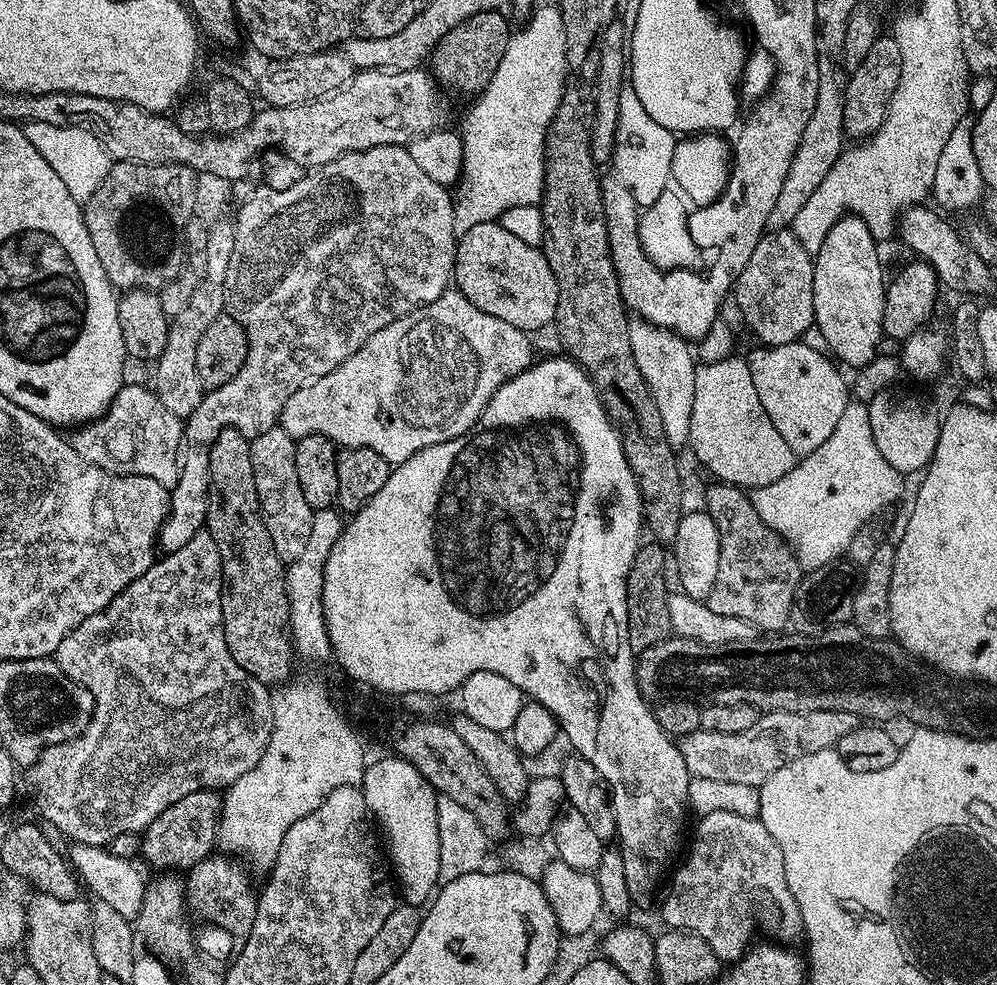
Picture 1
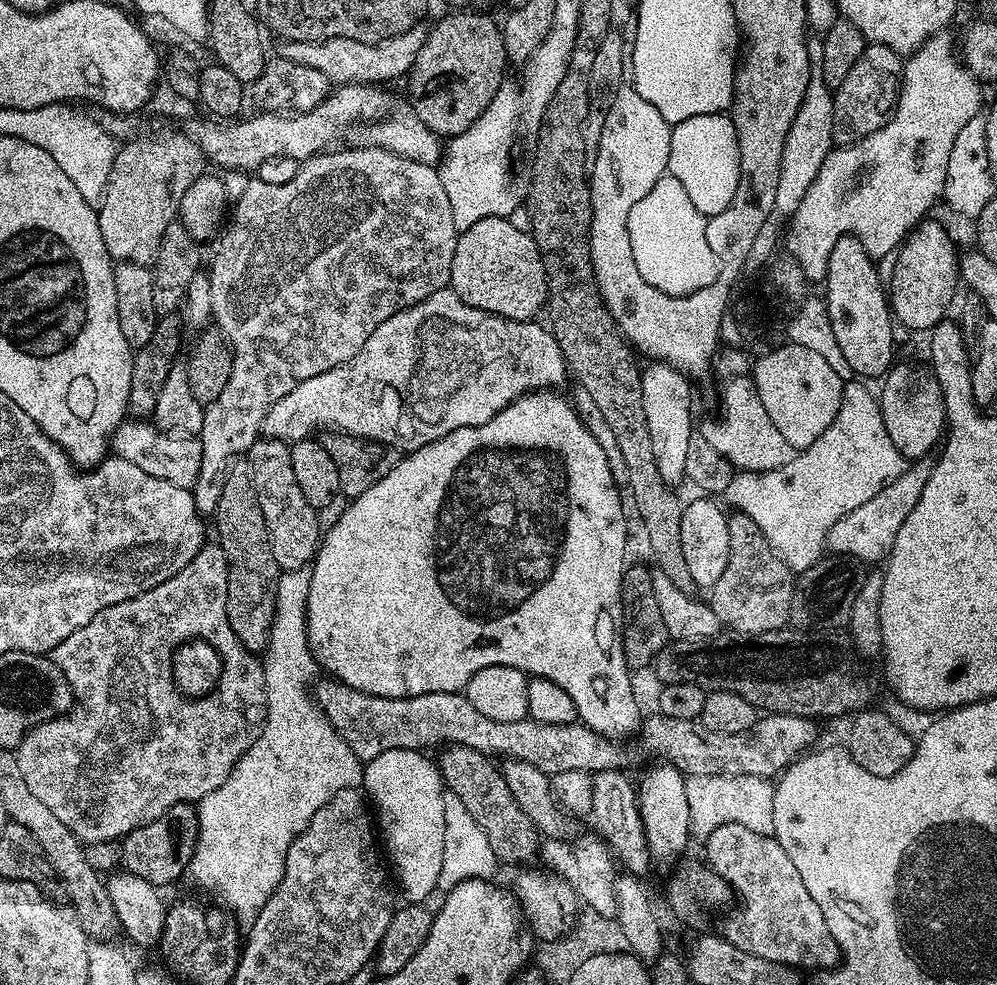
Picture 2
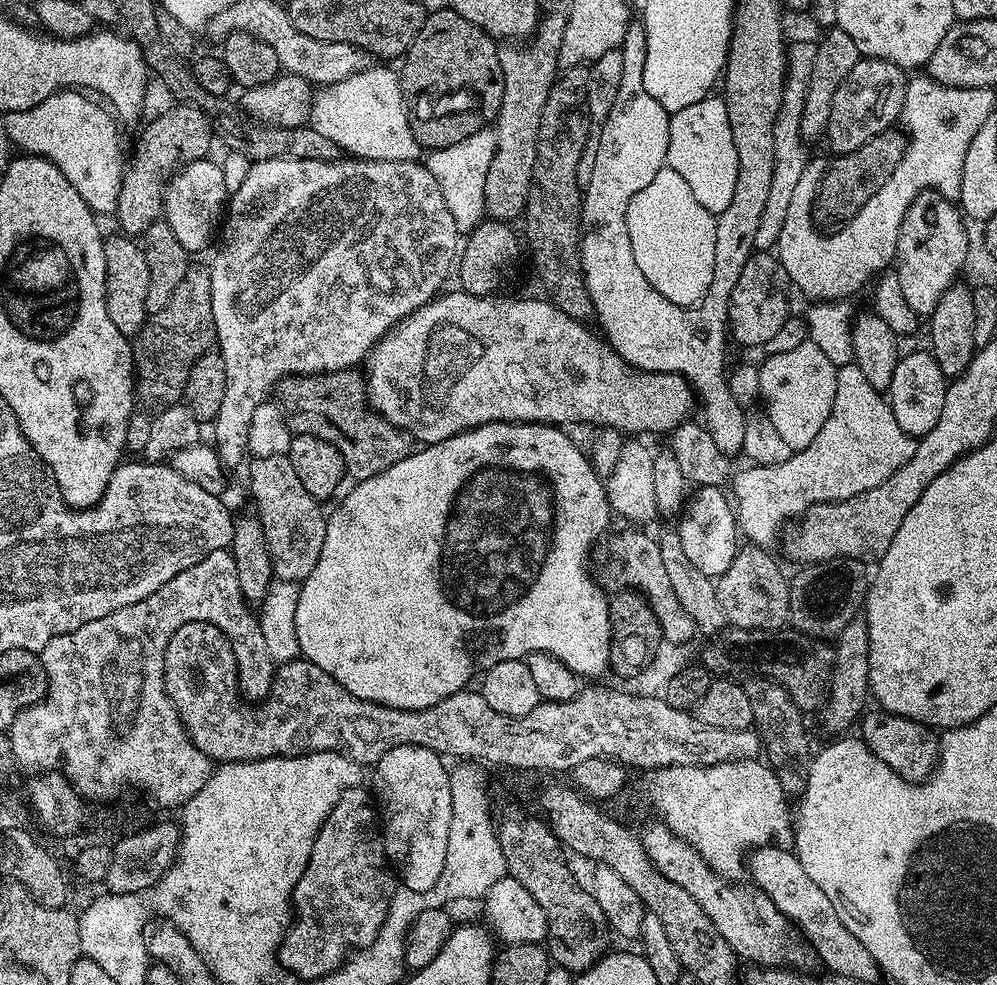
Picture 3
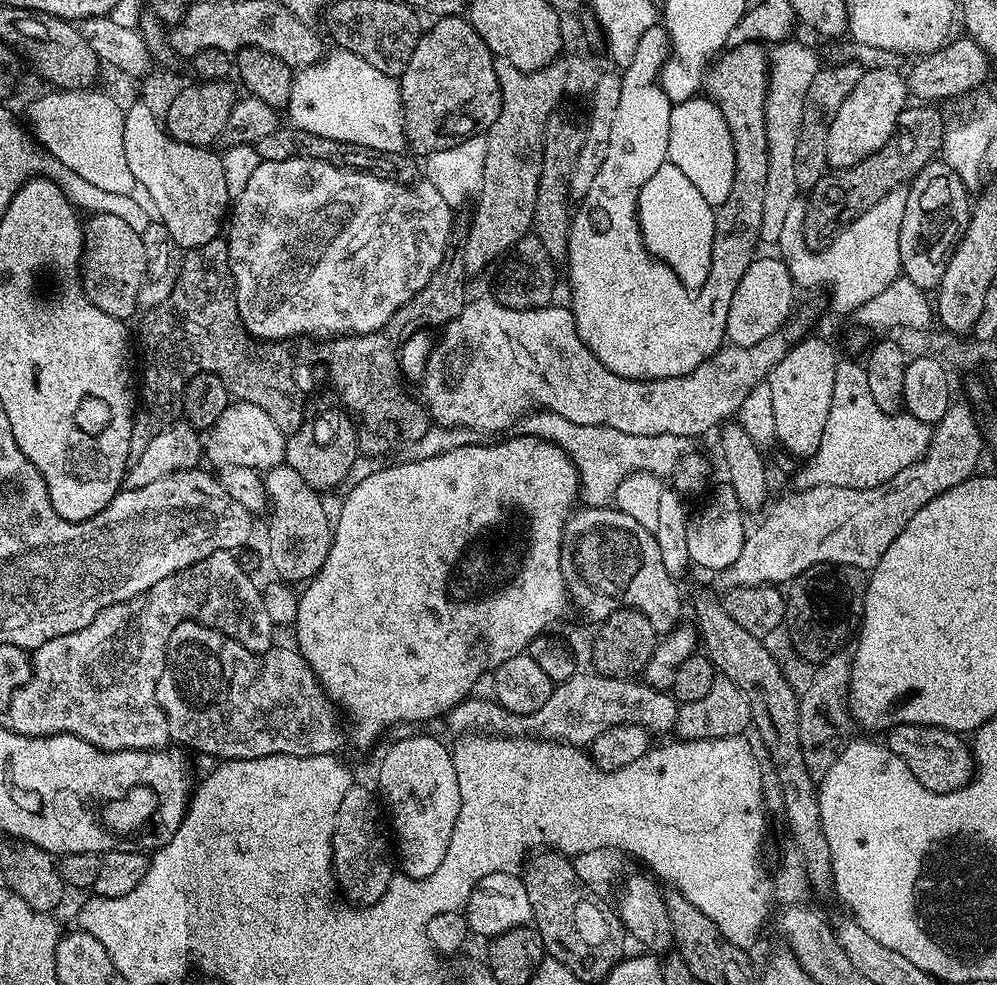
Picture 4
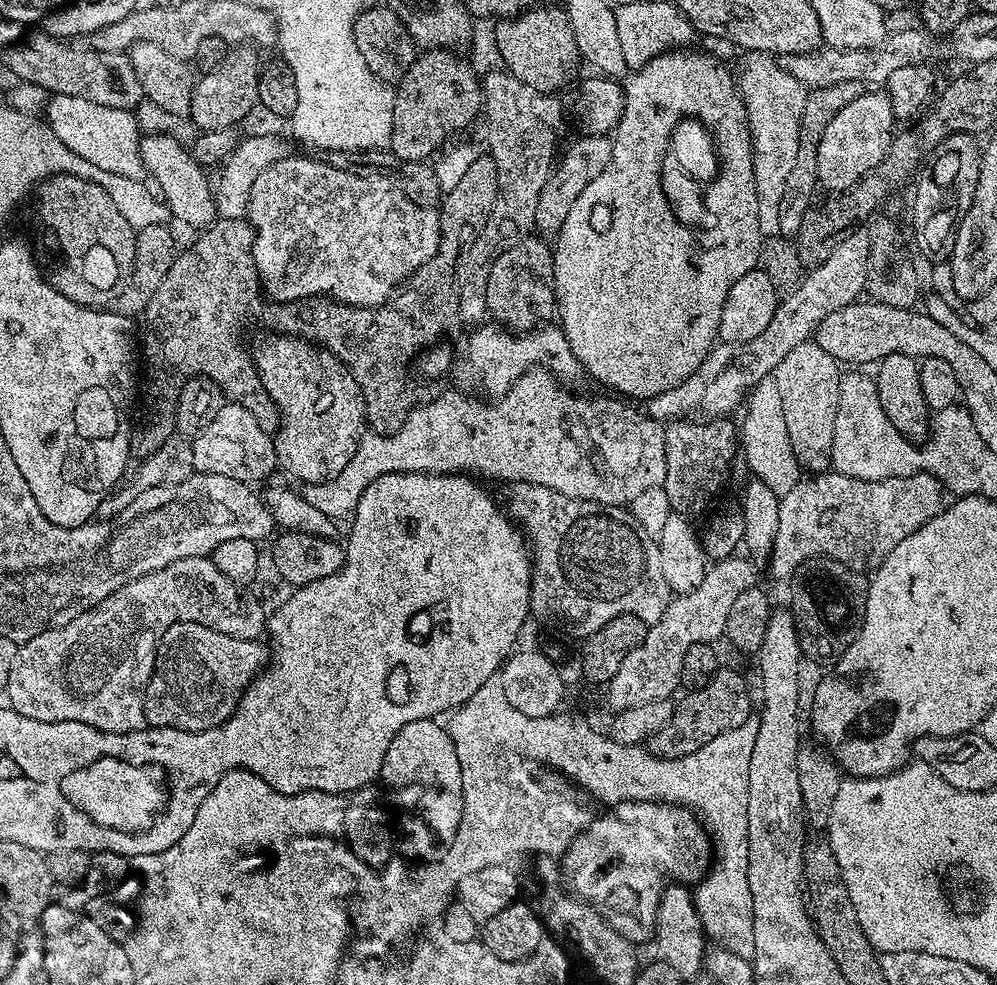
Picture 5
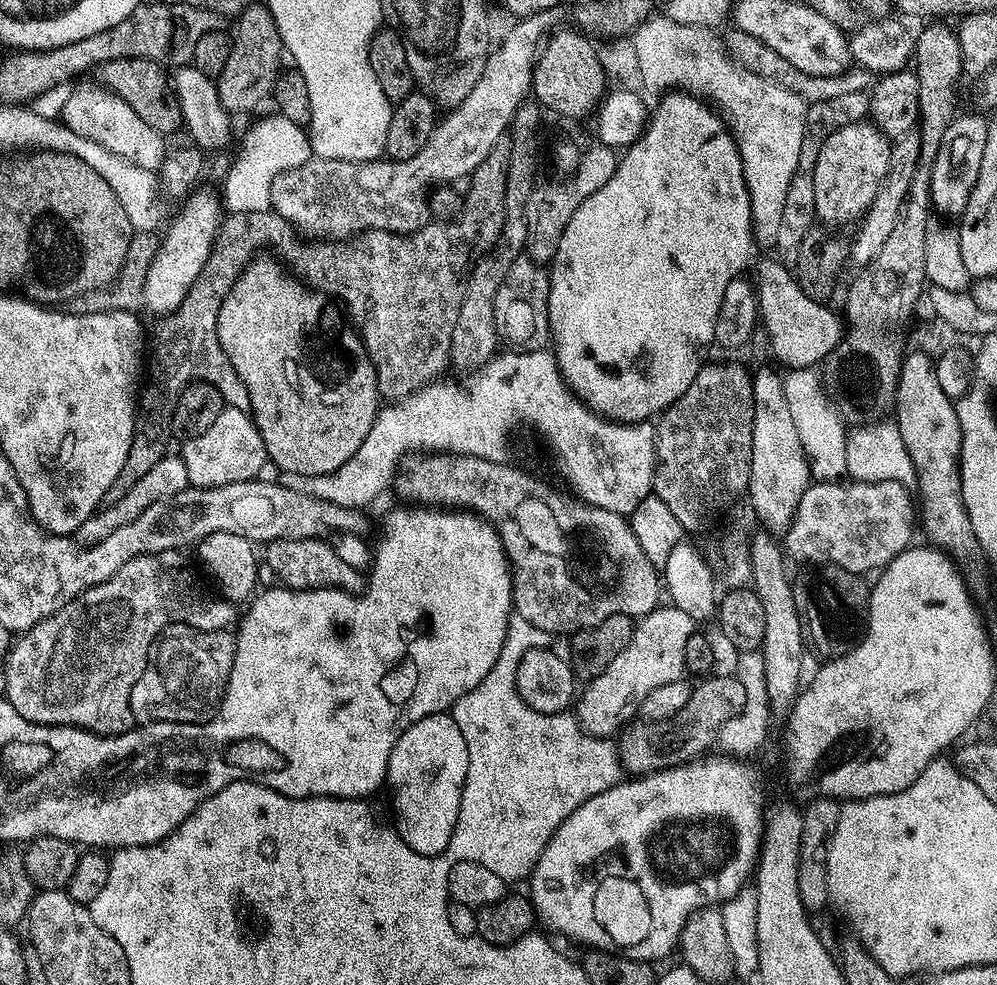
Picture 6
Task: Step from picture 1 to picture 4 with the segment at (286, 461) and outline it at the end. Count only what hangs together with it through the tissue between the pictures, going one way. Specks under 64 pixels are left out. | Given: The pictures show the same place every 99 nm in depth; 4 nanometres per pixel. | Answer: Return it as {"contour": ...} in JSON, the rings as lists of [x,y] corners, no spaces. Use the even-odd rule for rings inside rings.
{"contour":[[[288,463],[269,468],[263,473],[264,489],[268,495],[268,560],[284,582],[307,582],[322,570],[332,549],[333,521],[328,520],[321,493],[302,482],[298,470]]]}

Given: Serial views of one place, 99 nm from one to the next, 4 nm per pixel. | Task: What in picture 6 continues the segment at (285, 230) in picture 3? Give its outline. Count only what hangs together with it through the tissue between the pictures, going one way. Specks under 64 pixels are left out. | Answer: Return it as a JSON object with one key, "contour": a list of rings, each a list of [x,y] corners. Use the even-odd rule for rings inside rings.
{"contour":[[[552,9],[550,11],[540,11],[536,15],[525,16],[518,21],[506,34],[502,42],[489,53],[486,66],[483,67],[482,78],[478,78],[478,82],[474,82],[474,90],[470,90],[470,94],[466,94],[466,98],[460,104],[459,108],[453,108],[447,113],[448,116],[437,123],[436,128],[430,134],[430,138],[426,142],[426,146],[422,146],[422,150],[418,150],[418,154],[413,160],[389,160],[387,158],[381,158],[378,160],[338,160],[335,158],[327,158],[328,160],[319,160],[319,158],[313,158],[306,162],[305,165],[299,166],[298,169],[288,170],[285,173],[278,174],[273,178],[273,190],[272,190],[272,204],[271,209],[276,211],[286,218],[293,226],[293,229],[297,233],[305,232],[308,236],[322,236],[318,238],[327,238],[330,240],[346,240],[361,232],[368,231],[369,228],[385,228],[388,232],[395,232],[397,234],[412,234],[417,230],[424,227],[425,224],[431,221],[432,215],[428,206],[428,197],[430,195],[429,185],[439,186],[442,184],[452,184],[453,182],[463,181],[471,172],[479,166],[482,162],[482,158],[486,158],[486,154],[490,154],[490,150],[494,150],[494,146],[500,141],[505,139],[506,133],[509,131],[512,119],[516,116],[517,110],[525,103],[524,99],[529,99],[532,91],[532,74],[533,66],[536,64],[536,57],[541,49],[541,46],[545,43],[546,35],[549,35],[558,25],[559,11]],[[558,22],[558,23],[557,23]],[[423,176],[429,180],[429,185],[424,185]],[[464,176],[464,177],[463,177]]]}

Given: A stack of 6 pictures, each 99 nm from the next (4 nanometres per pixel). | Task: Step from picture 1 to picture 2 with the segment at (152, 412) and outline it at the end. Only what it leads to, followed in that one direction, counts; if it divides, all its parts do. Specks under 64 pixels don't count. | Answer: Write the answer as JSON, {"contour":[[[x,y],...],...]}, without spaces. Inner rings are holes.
{"contour":[[[128,418],[116,427],[110,448],[126,462],[134,462],[138,470],[146,470],[146,474],[162,478],[162,482],[174,482],[174,486],[189,490],[196,487],[196,479],[202,466],[202,446],[199,439],[164,432],[155,423],[144,418]]]}

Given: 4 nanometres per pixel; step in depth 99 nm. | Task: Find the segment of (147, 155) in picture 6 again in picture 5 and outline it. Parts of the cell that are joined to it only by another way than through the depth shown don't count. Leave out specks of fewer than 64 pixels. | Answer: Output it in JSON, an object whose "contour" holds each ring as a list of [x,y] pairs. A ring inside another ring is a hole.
{"contour":[[[53,95],[46,109],[46,123],[52,127],[54,134],[74,150],[86,162],[98,166],[98,170],[106,170],[110,174],[118,174],[122,178],[140,180],[146,169],[140,157],[142,131],[127,108],[111,108],[98,106],[98,102],[90,102],[86,98]]]}

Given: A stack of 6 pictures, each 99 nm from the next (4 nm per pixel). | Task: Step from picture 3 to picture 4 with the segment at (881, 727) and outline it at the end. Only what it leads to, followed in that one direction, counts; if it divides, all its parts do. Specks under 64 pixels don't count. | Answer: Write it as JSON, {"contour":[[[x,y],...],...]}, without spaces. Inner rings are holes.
{"contour":[[[896,724],[886,733],[886,747],[914,774],[914,778],[931,792],[953,792],[965,788],[974,775],[971,747],[962,741],[961,733],[929,724]]]}

